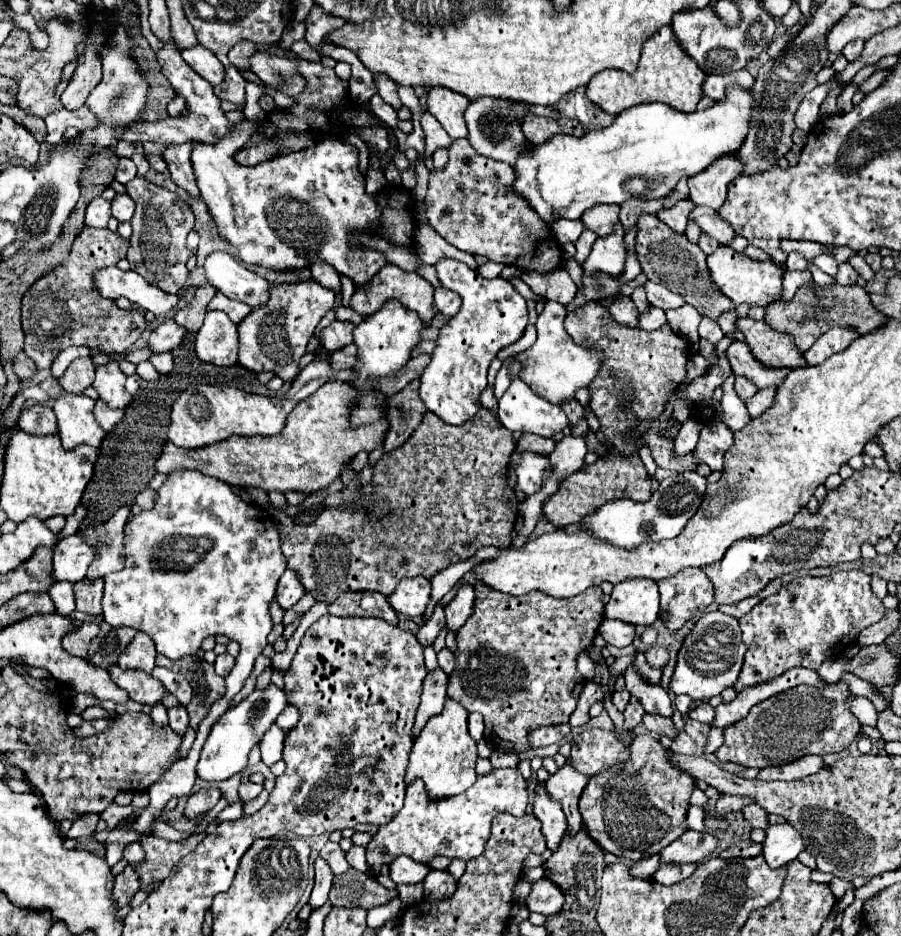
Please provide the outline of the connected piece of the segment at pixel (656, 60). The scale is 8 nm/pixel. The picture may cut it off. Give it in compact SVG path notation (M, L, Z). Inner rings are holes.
M670 25L656 31L644 43L644 55L640 57L638 69L634 73L624 73L618 69L604 69L592 77L588 83L588 99L602 107L606 113L618 115L624 109L640 103L666 103L678 111L692 113L696 111L698 101L702 99L702 85L706 81L706 73L692 61L692 57L680 47Z

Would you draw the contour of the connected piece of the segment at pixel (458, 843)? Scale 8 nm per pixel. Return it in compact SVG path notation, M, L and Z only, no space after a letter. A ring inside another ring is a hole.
M494 769L488 775L478 777L478 781L464 793L444 799L430 799L424 781L416 779L408 785L406 803L400 813L386 825L378 827L378 833L366 847L368 873L374 878L380 875L380 867L388 865L398 855L408 855L418 863L428 863L434 857L448 859L472 859L484 851L484 845L490 837L492 817L500 811L508 811L516 817L524 815L528 807L526 779L518 769Z

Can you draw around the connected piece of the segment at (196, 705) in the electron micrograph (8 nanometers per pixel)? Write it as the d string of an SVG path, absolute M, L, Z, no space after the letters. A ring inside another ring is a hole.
M158 655L156 665L178 671L190 681L190 685L194 689L194 697L186 709L190 715L190 727L198 729L198 723L202 721L202 717L206 717L210 705L224 695L224 689L226 689L224 679L216 675L212 663L208 663L208 661L204 661L204 657L196 657L196 655L184 655L176 661L172 661L164 655Z

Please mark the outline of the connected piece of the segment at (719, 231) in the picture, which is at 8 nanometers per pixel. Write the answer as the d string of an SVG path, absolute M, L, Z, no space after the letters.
M696 207L690 213L690 219L694 219L700 229L704 233L708 233L710 237L714 237L718 243L730 243L736 237L736 231L732 229L732 225L728 225L728 221L724 221L720 217L718 211L714 211L712 207Z

